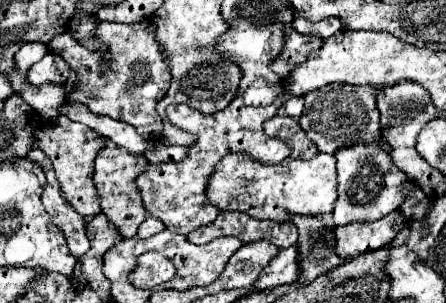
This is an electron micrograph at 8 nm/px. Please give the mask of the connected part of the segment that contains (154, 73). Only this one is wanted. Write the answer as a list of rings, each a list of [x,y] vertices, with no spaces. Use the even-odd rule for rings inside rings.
[[[144,19],[142,23],[132,23],[132,25],[124,25],[124,23],[110,23],[110,21],[98,21],[96,23],[96,31],[94,31],[94,41],[104,43],[108,49],[108,53],[112,53],[112,69],[108,73],[100,73],[100,59],[108,59],[104,57],[104,51],[90,51],[86,49],[78,39],[72,37],[72,31],[64,31],[62,35],[56,35],[50,39],[48,47],[54,49],[68,65],[70,65],[70,77],[64,83],[64,91],[66,91],[66,103],[80,103],[84,107],[88,107],[92,113],[96,115],[106,115],[124,123],[130,123],[140,137],[144,137],[146,141],[154,141],[160,137],[162,133],[162,119],[156,113],[156,103],[164,97],[164,93],[168,91],[170,85],[170,73],[168,73],[168,65],[164,65],[160,51],[156,49],[156,39],[152,33],[152,21]]]

